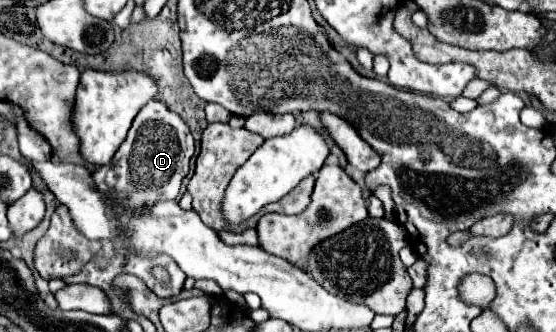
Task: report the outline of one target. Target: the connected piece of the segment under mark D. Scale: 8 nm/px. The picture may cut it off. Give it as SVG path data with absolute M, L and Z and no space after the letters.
M149 100L135 116L133 126L107 166L93 172L95 186L109 190L111 200L125 206L153 206L153 202L179 196L181 180L189 172L189 160L195 152L189 126L179 114L173 114L163 102Z

